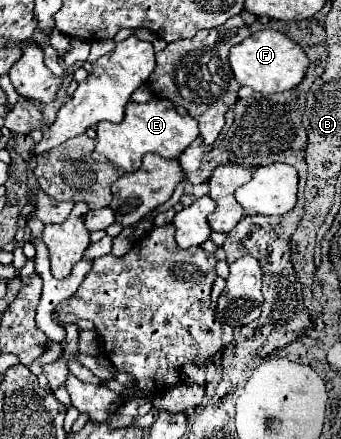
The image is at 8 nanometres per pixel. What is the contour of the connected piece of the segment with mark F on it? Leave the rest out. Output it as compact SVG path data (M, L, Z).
M259 30L245 38L243 42L235 44L229 52L229 64L235 74L235 80L241 86L251 86L255 92L261 94L273 94L273 92L285 92L295 88L309 66L309 58L303 54L301 46L293 42L289 36L277 30Z

